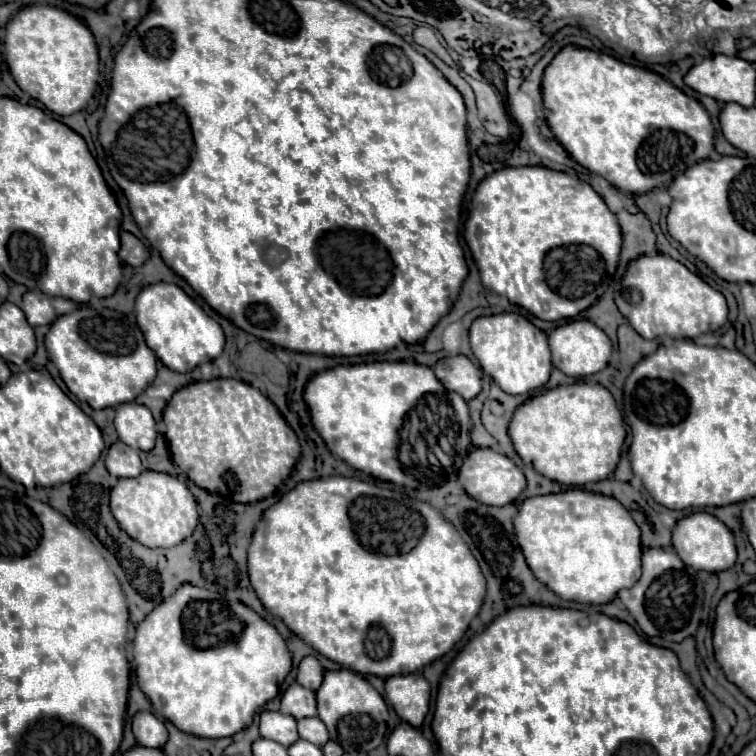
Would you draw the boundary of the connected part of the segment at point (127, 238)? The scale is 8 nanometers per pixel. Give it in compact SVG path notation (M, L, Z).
M120 232L120 242L122 242L122 248L120 248L120 258L124 264L130 264L130 266L142 266L146 260L148 260L148 250L146 246L142 244L142 240L138 240L134 234L130 232Z

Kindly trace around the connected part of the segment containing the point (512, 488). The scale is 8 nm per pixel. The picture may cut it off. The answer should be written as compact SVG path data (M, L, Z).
M474 448L464 458L464 464L458 472L458 482L474 500L488 506L506 506L514 502L520 496L520 492L526 488L526 478L522 470L508 456L494 452L490 448Z

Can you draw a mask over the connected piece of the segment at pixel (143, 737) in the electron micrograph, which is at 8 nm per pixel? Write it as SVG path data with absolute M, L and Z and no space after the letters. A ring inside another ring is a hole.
M136 712L132 718L132 732L136 736L136 742L148 748L162 748L168 740L166 726L150 712Z

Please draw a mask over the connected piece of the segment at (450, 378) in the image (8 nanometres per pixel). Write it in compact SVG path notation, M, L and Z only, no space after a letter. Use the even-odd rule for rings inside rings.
M462 354L440 358L434 366L434 372L444 388L458 392L464 400L478 396L482 390L482 370Z

